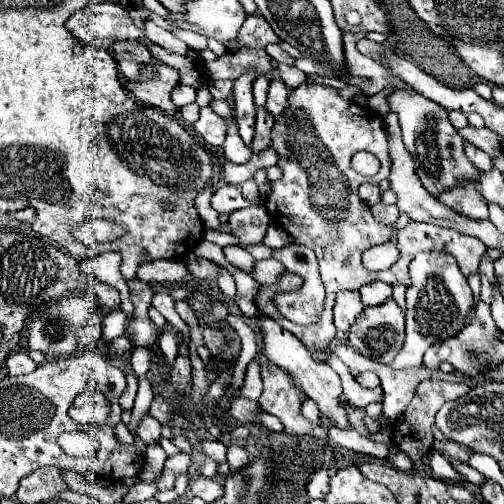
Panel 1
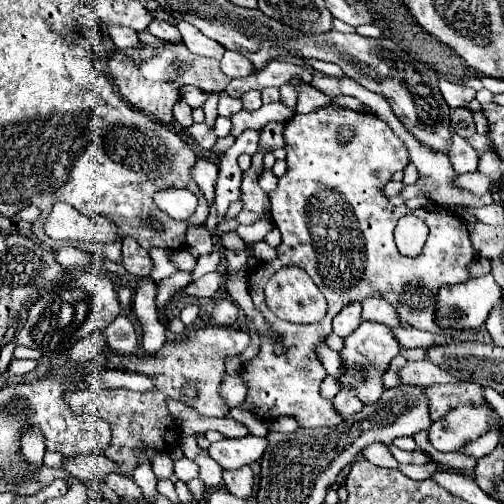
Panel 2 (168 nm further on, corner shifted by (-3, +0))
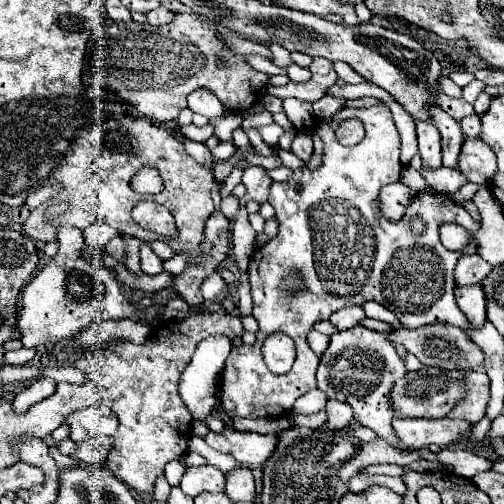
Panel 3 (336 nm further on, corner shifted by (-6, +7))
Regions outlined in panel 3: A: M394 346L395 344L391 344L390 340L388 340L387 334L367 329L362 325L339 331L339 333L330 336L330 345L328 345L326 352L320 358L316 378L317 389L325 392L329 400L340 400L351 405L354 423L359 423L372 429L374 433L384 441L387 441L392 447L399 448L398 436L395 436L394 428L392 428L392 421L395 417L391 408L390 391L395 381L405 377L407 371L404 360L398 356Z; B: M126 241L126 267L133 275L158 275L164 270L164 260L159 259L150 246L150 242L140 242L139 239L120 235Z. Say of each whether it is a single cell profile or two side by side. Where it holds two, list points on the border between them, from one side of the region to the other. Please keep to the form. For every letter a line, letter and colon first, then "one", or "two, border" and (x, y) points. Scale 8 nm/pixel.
A: one
B: two, border (141, 242), (138, 258), (143, 273)

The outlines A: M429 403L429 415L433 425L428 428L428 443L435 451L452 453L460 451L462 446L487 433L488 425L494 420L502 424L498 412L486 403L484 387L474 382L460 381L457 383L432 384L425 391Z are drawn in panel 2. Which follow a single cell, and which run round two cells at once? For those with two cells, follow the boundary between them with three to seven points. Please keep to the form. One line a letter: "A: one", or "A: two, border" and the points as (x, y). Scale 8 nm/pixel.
A: two, border (486, 403), (459, 405), (434, 421)

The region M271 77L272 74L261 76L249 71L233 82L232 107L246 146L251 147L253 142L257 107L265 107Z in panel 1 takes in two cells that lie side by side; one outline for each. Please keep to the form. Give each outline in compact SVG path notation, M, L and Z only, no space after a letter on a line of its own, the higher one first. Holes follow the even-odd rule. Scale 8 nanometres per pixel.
M245 72L233 82L233 111L238 122L239 134L244 144L251 147L255 134L255 118L257 107L255 106L252 92L252 85L257 74Z
M267 74L264 76L257 75L256 79L254 79L252 92L256 107L265 107L271 77L272 74Z

